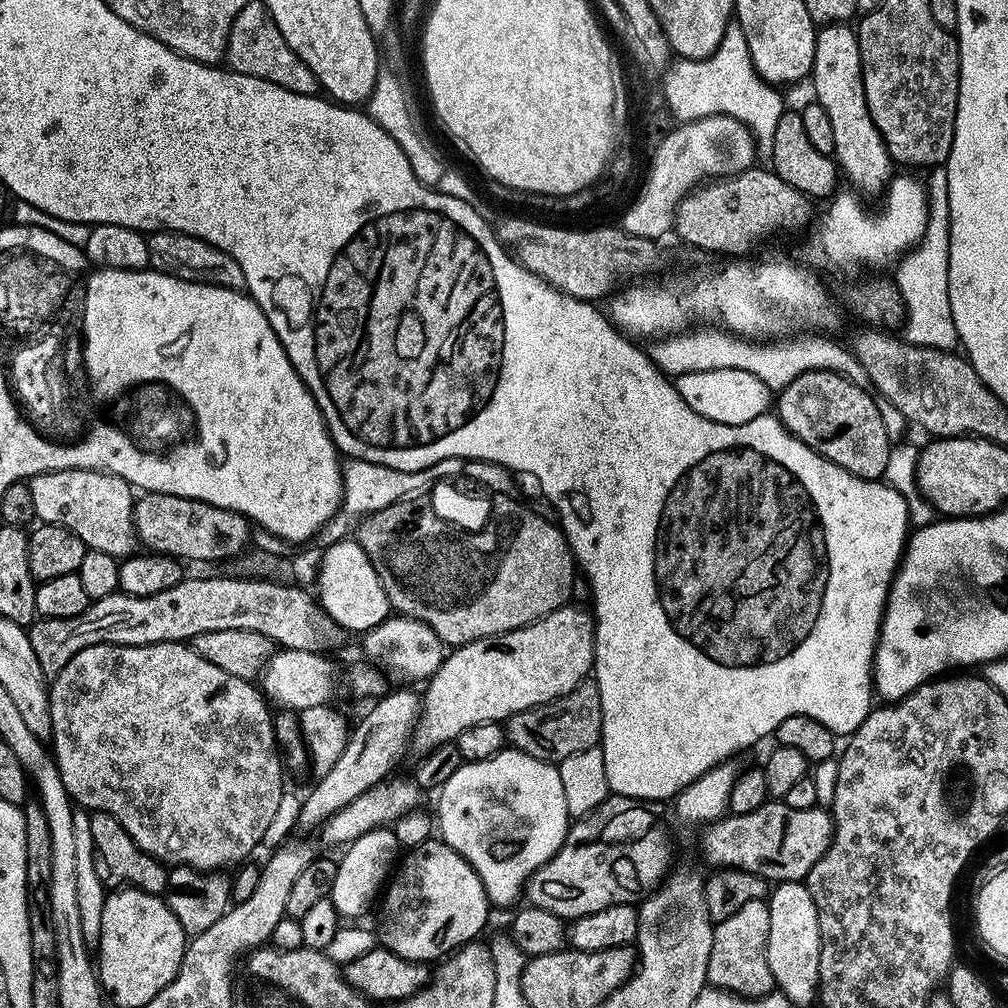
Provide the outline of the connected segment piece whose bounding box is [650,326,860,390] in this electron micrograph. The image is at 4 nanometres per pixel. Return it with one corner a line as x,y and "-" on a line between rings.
720,326
702,327
706,328
696,328
693,332
681,330
657,339
653,343
656,345
650,348
652,363
672,378
698,370
746,370
746,374
762,378
762,382
766,382
766,386
773,390
785,388
790,382
794,382
794,378
798,378
798,374
814,370
841,374
860,372
860,363
852,357
845,345
843,348
832,340
818,337
821,336
818,334
800,334
795,338
780,338
775,342
757,342
752,338
737,336

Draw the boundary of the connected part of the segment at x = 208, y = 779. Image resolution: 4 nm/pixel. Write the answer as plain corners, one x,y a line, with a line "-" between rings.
179,640
142,646
118,646
105,642
86,646
74,654
74,658
70,658
70,662
66,662
66,666
62,666
60,673
51,681
48,694
53,723
50,752
55,757
58,774
62,774
62,786
66,786
81,809
105,812
118,818
122,830
134,838
136,845
165,866
199,868
202,872
228,870
231,864
236,866
247,861
251,857
248,855
259,846
260,839
271,830
280,812
280,803
284,800
284,768
280,765
274,716
272,712
268,713
269,701
253,681
228,674

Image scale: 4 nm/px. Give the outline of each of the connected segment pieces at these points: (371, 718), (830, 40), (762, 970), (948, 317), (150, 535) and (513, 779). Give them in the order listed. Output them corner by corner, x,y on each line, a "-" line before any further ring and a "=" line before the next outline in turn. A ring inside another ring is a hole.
389,691
375,701
376,704
356,726
351,729
348,741
338,762
331,767
330,772
319,777
312,788
312,793
304,800
300,808
300,824
304,828
319,829
342,806
354,802
366,790
370,790
381,780
389,779
392,767
409,747
412,733
416,727
416,719
420,717
422,696
417,692
=
851,23
826,24
817,31
811,80
816,91
815,103
830,114
830,126
834,129
834,159
843,179
845,176
857,193
883,193
893,175
894,161
888,155
878,134
878,126
874,126
874,118
870,118
870,110
866,106
860,38
=
767,899
742,906
738,914
719,921
714,928
714,946
710,950
708,984
740,997
765,997
773,991
766,944
770,938
770,910
=
936,165
928,173
924,185
927,190
927,226
921,239
906,252
895,265
894,283
900,292
904,311
905,340
914,345
949,351
958,342
953,312
950,310
949,252
950,252
950,208
949,178
945,165
=
145,492
133,503
132,506
132,524
136,527
137,541
145,549
154,552
163,552
165,556
174,556
181,561
187,562
187,560
228,560
231,556
236,556
244,548
244,543
249,543
250,534
248,538
248,527
250,527
249,521
245,517
241,516
239,512
231,512
225,508
219,508
217,504
207,504
201,500
195,500
194,498
182,498
178,494
162,494
161,492
=
505,750
499,752
497,756
491,756
485,760
479,760
473,764
461,763
458,770
454,770
450,782
446,782
439,790
438,796
440,801
436,804
435,819
438,821
438,836
445,844
449,844
453,850
462,858
466,858
466,862
478,874
478,878
483,882
484,889
488,895
489,901
493,905
496,904
512,904
516,899
521,899
522,893
525,891
528,879
544,865
547,860
554,858
554,854
560,847
564,845
564,839
569,836
570,817
566,810
566,794
562,794
562,778
557,765
547,764
545,760
538,758
530,758
530,754
522,754
515,750

